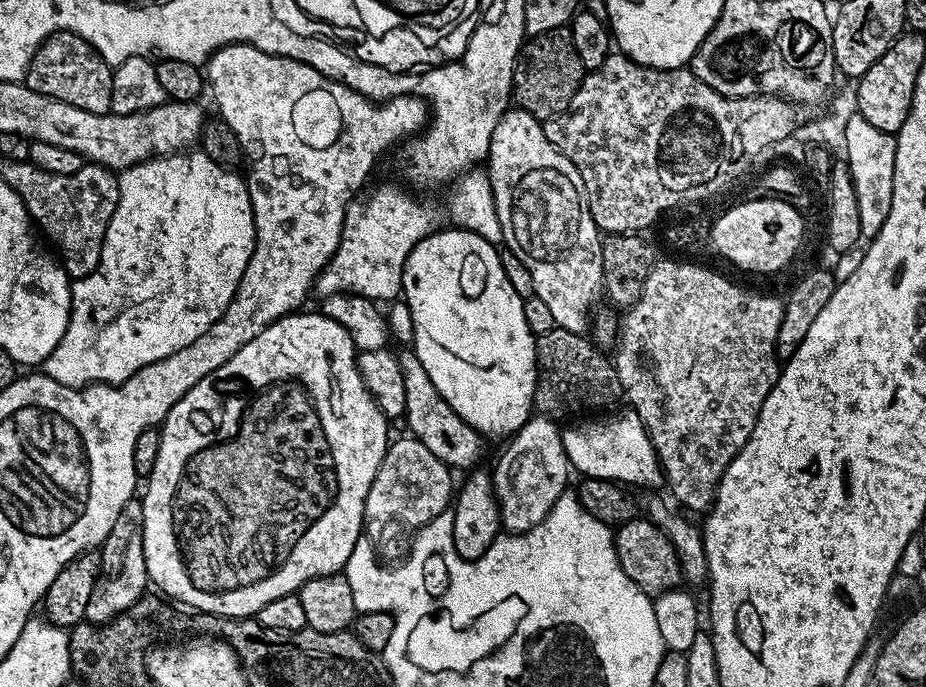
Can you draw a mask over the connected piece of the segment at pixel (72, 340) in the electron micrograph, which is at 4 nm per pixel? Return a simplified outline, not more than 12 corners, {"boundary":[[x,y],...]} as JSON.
{"boundary":[[202,150],[123,169],[46,375],[121,384],[202,338],[256,248]]}

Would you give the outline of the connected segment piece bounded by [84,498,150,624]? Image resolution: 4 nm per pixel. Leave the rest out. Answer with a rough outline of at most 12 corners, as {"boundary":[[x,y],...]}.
{"boundary":[[144,502],[98,549],[84,620],[108,624],[146,594]]}

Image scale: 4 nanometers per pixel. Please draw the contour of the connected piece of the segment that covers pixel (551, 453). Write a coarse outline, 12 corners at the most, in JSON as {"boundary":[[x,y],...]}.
{"boundary":[[529,416],[491,473],[503,531],[528,532],[569,487],[561,425]]}

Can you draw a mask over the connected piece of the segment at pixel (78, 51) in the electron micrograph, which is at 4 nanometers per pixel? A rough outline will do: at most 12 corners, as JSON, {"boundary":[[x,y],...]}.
{"boundary":[[74,32],[41,44],[30,90],[112,111],[112,68]]}

